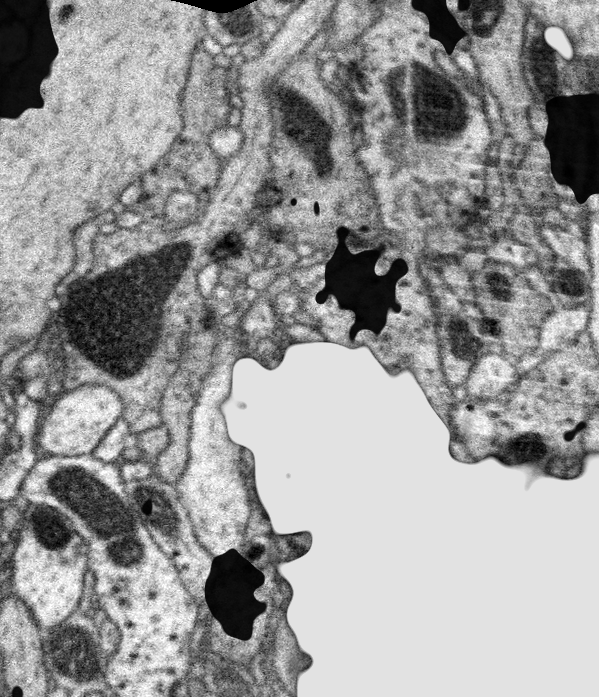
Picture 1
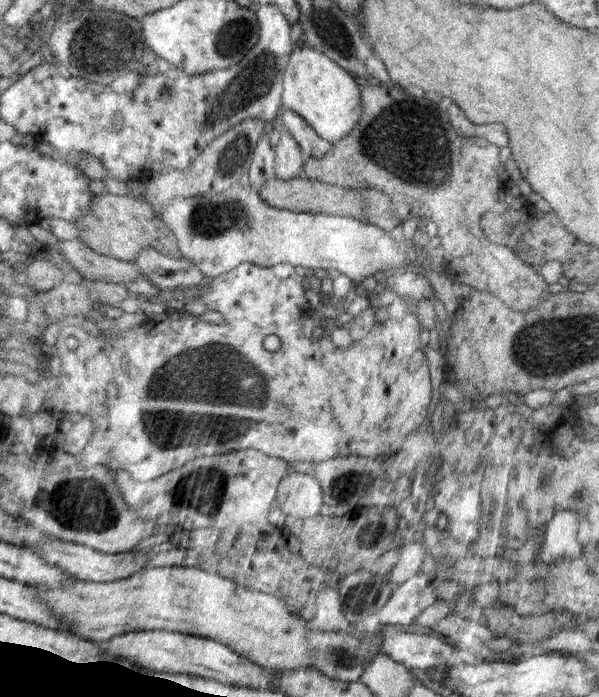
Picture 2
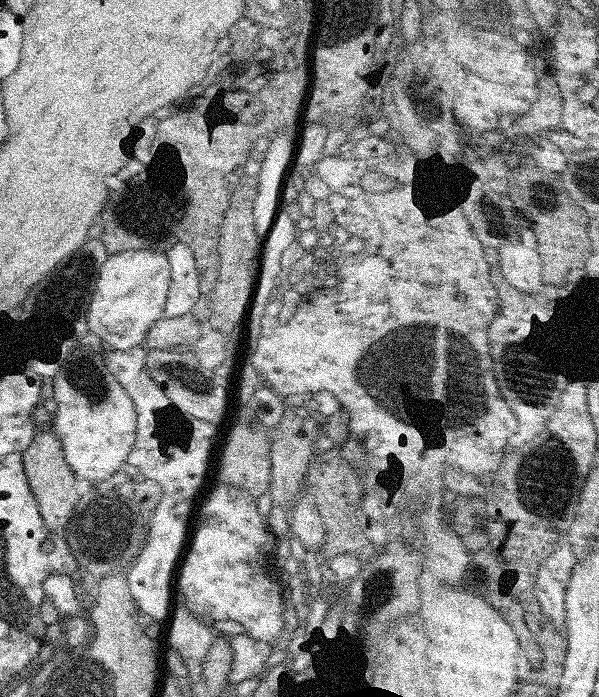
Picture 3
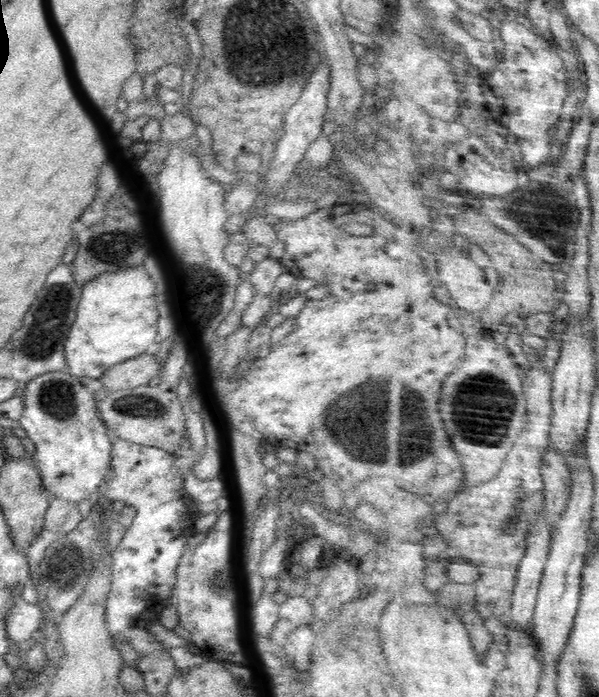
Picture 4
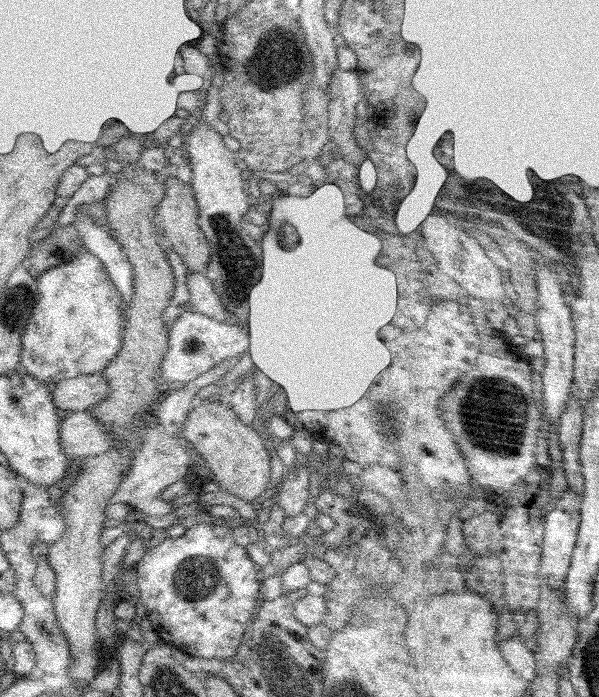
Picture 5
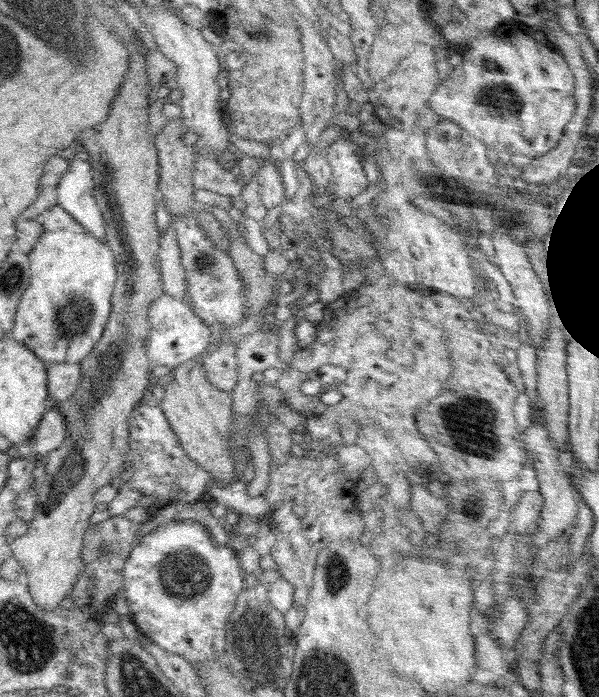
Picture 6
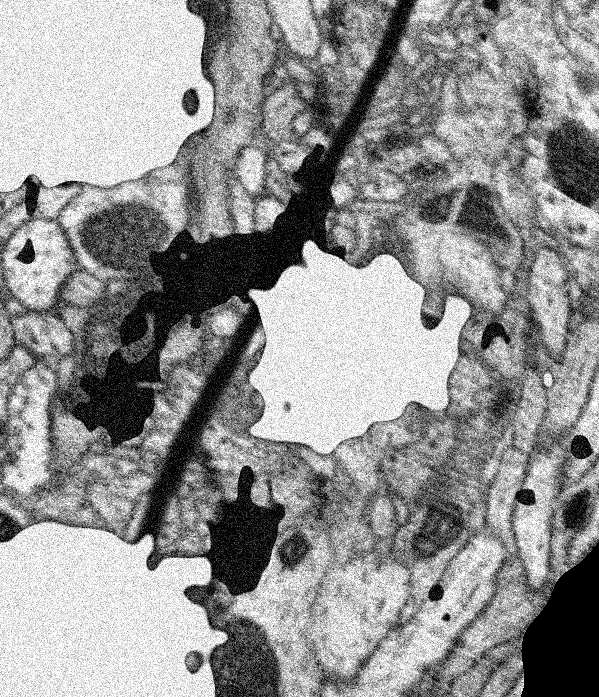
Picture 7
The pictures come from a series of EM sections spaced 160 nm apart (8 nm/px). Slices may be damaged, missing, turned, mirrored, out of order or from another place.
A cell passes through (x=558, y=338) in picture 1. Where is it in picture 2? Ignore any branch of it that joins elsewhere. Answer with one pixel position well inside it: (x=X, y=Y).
(x=327, y=617)

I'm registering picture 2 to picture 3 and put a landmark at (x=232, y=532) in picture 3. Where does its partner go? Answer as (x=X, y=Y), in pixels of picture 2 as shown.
(x=73, y=198)

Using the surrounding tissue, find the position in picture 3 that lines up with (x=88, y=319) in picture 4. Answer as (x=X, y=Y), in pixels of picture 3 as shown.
(x=111, y=280)

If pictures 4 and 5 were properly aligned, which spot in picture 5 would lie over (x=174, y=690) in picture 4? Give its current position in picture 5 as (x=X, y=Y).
(x=149, y=691)

